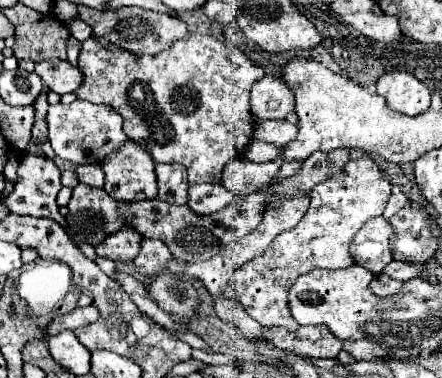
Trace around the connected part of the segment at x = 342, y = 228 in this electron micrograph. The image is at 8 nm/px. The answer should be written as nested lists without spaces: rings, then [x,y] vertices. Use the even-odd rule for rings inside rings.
[[[363,154],[359,160],[349,162],[341,174],[335,174],[333,178],[317,184],[311,192],[311,206],[299,224],[293,230],[279,234],[267,252],[243,264],[233,274],[235,292],[239,302],[245,306],[245,312],[263,326],[277,324],[291,332],[297,330],[287,308],[287,290],[293,286],[297,276],[307,274],[315,268],[335,270],[353,266],[355,262],[349,254],[353,236],[371,216],[383,214],[389,194],[389,180],[367,154]]]

